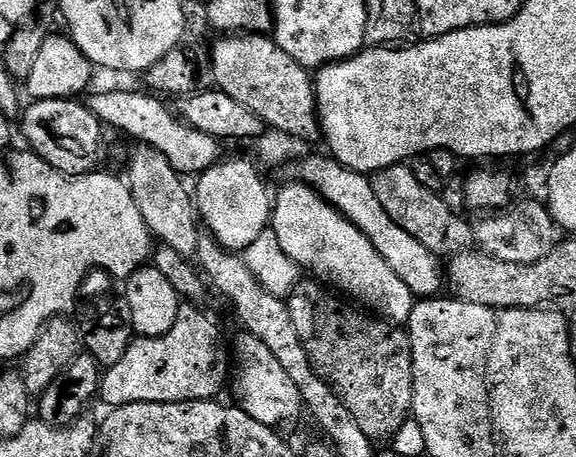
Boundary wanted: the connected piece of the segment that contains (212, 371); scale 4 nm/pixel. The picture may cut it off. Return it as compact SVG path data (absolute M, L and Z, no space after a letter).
M185 306L167 334L134 339L127 354L102 375L99 396L109 403L110 409L139 402L178 404L188 400L212 400L220 397L228 376L230 379L231 352L227 342L225 346L220 322L208 316L201 306Z

